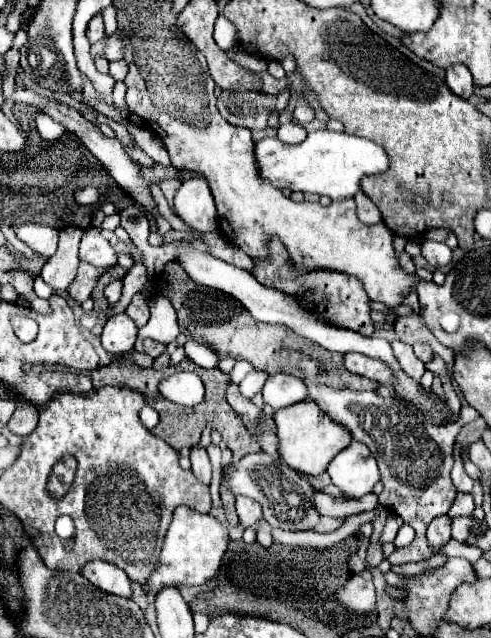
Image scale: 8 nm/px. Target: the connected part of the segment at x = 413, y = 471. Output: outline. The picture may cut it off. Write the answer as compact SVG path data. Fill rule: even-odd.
M311 358L301 360L299 370L301 370L301 380L307 386L311 400L317 402L319 408L331 420L335 420L337 424L347 428L355 442L361 442L361 444L369 446L371 454L377 458L377 464L379 464L379 470L381 470L381 484L383 484L383 492L379 494L379 504L383 504L385 508L389 508L391 512L401 516L405 524L415 528L415 540L405 548L397 548L387 560L395 566L395 564L407 564L407 562L421 562L421 560L427 560L429 556L433 556L433 550L427 546L425 532L427 532L427 526L431 524L431 520L441 516L441 514L447 514L447 510L453 506L453 502L457 498L457 488L451 482L449 472L451 472L453 462L455 462L453 444L455 444L455 438L461 430L461 424L459 422L447 422L447 424L441 424L441 426L433 426L423 418L421 412L415 412L415 408L409 406L407 402L401 402L401 400L395 400L395 398L381 398L375 392L333 390L325 384L319 384L317 382L317 376L319 376L317 362L311 360Z

